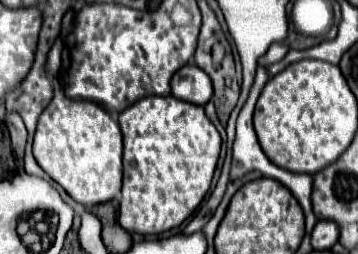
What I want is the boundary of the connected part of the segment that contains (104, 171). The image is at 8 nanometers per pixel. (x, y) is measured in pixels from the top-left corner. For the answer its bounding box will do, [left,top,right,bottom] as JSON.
[33,92,123,206]

